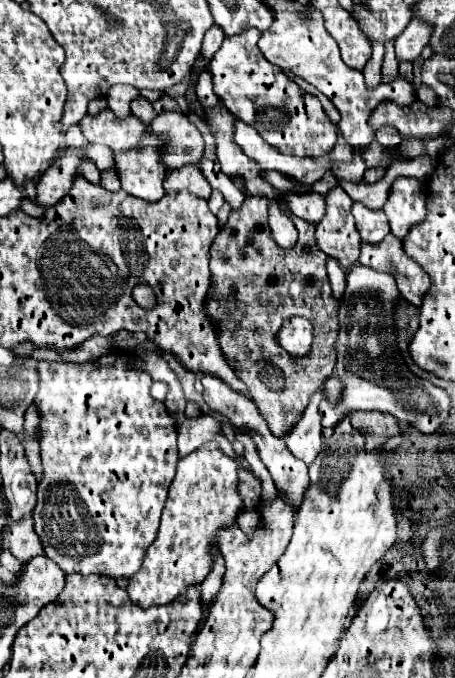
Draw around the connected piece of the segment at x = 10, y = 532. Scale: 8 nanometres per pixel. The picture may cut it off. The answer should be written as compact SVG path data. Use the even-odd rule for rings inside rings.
M30 517L12 521L10 525L4 527L4 537L2 543L8 551L12 551L12 555L20 561L28 561L36 555L42 555L42 543L38 539L38 535L34 533L34 525Z

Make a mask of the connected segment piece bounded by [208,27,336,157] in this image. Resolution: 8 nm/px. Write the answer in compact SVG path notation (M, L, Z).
M250 27L224 39L222 47L208 63L214 93L234 117L260 131L264 141L276 147L280 153L298 157L318 157L328 153L336 143L336 129L324 113L320 99L300 89L280 71L280 67L272 65L260 53L260 35L262 33L256 27Z

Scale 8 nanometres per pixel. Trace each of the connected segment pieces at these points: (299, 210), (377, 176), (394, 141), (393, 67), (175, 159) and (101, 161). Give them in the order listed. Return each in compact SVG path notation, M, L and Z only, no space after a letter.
M304 193L304 195L288 195L286 197L290 211L310 223L320 223L324 217L324 197L319 193Z
M386 163L386 165L376 165L374 168L366 169L363 175L363 181L367 184L373 184L376 183L376 181L380 181L380 179L386 175L388 167L390 167L390 163Z
M380 127L376 131L376 141L382 145L382 147L396 147L400 141L402 141L402 135L394 131L394 127Z
M394 41L385 43L385 55L381 69L382 83L391 83L399 77L398 60L396 59Z
M162 113L156 117L156 123L152 125L152 131L160 131L162 135L168 135L168 169L184 167L198 163L202 157L204 141L196 125L188 119L186 113Z
M90 145L90 147L84 149L84 155L88 155L92 161L96 161L96 165L98 165L100 171L114 167L114 163L112 163L112 149L110 147Z

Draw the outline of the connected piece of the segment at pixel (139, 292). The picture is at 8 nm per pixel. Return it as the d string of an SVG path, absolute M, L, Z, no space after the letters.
M140 285L140 287L136 287L136 291L134 291L132 295L134 295L136 303L138 303L140 307L144 307L144 309L150 309L150 307L156 303L154 291L152 291L148 285Z

